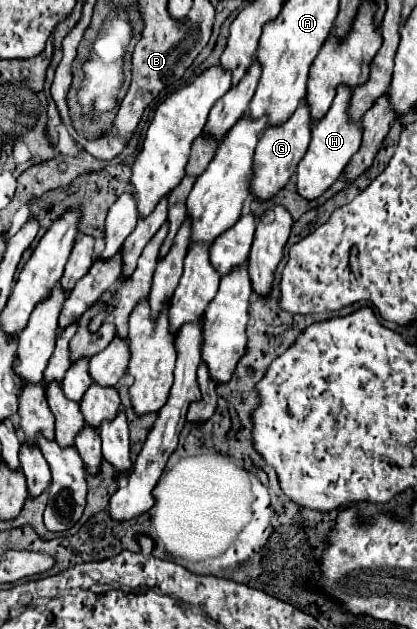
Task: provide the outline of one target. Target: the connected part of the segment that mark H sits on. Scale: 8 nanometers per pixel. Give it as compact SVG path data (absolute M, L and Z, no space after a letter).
M340 84L338 94L336 94L328 114L312 126L312 142L308 146L308 152L304 154L304 158L300 160L300 164L296 168L298 194L308 198L308 200L314 200L324 190L328 190L338 180L338 176L344 172L344 168L348 166L348 162L356 154L356 150L360 148L362 120L352 120L350 96L352 96L352 90L346 84Z

